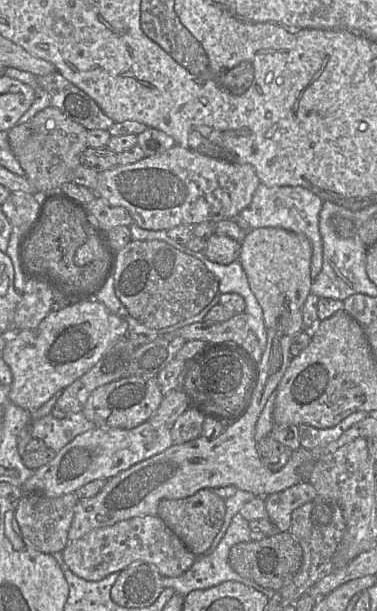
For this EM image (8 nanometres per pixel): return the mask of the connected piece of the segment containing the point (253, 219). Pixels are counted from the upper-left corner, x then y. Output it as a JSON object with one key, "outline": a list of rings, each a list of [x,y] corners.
{"outline":[[[260,183],[251,203],[240,212],[240,216],[251,226],[283,228],[296,234],[305,235],[312,245],[311,273],[314,280],[322,269],[323,242],[319,231],[319,215],[323,201],[316,194],[301,186],[267,187]]]}

